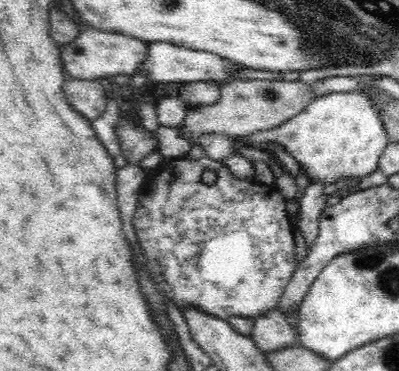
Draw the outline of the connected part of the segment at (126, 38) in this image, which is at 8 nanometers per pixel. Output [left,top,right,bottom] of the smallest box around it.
[60,27,149,80]

